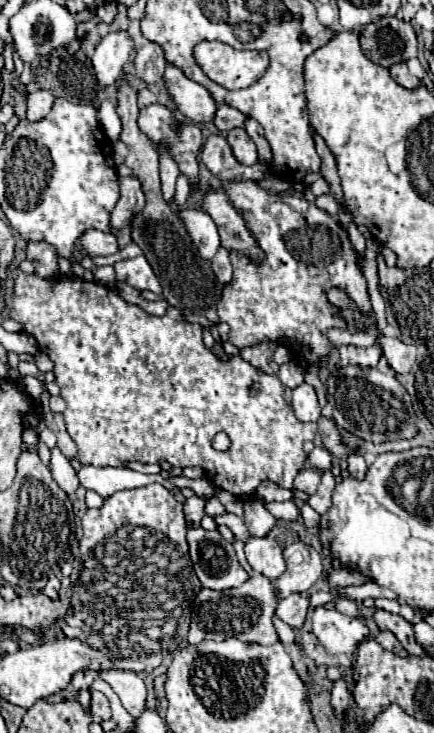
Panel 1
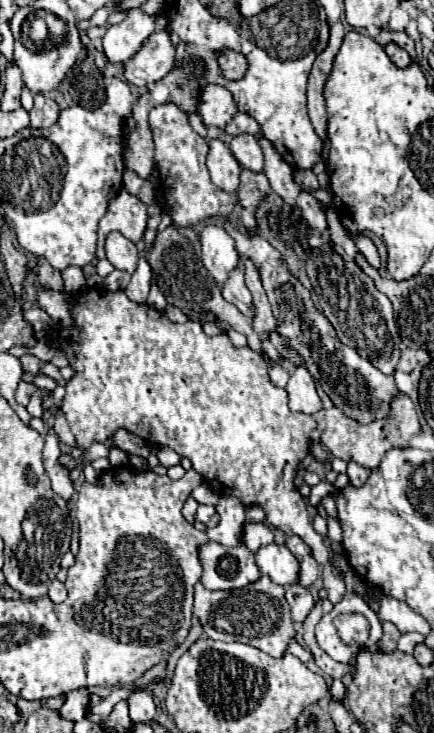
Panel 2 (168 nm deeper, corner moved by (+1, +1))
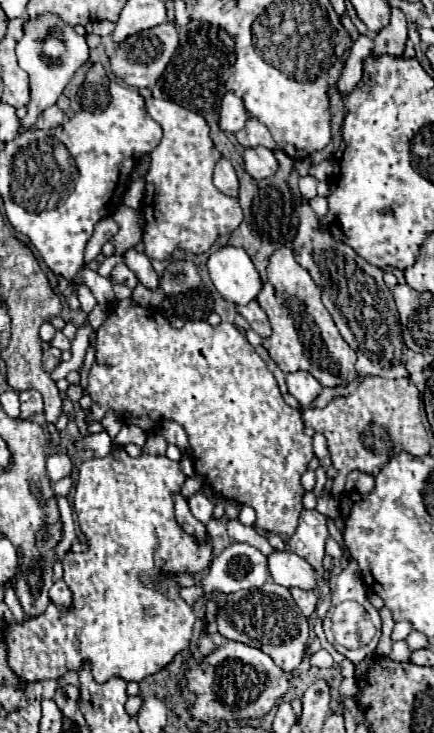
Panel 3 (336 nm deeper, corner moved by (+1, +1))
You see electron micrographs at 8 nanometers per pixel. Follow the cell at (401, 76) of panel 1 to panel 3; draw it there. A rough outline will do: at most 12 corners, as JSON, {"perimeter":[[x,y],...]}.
{"perimeter":[[391,9],[389,27],[373,39],[373,55],[401,57],[407,21],[401,9]]}

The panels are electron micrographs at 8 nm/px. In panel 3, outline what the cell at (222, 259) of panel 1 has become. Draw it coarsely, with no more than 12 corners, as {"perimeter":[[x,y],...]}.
{"perimeter":[[257,301],[239,305],[237,311],[263,339],[271,335],[271,325]]}

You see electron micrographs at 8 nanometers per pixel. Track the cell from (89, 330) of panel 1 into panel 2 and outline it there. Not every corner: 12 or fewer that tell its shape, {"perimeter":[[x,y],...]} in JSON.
{"perimeter":[[85,287],[51,331],[81,447],[187,457],[323,565],[295,491],[315,421],[201,323]]}

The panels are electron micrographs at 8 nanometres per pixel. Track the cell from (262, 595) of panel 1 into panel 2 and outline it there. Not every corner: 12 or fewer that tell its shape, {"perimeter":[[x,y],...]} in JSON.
{"perimeter":[[267,575],[233,591],[197,583],[209,639],[281,657],[295,635],[285,589]]}

